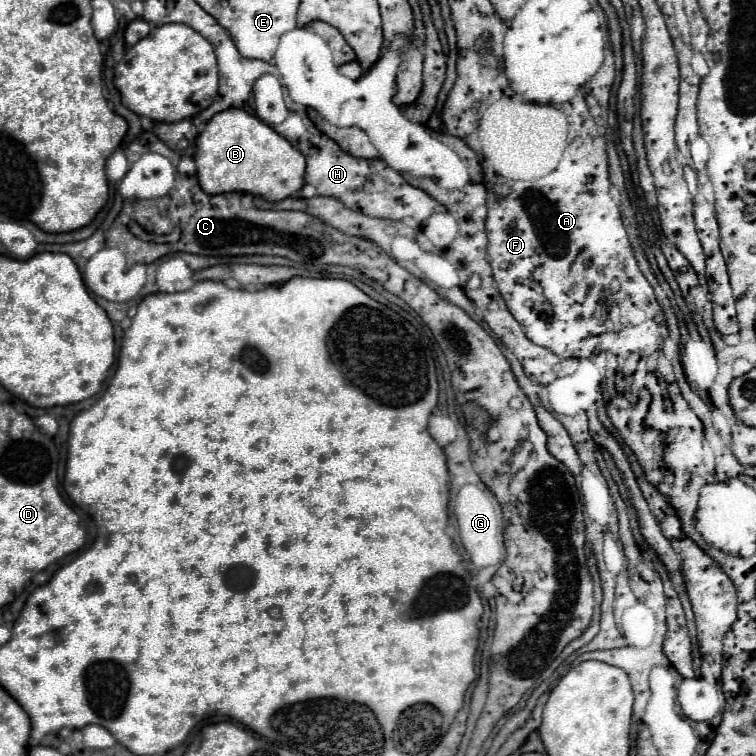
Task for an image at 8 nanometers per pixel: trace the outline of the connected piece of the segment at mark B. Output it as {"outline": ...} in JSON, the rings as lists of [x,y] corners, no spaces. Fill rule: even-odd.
{"outline":[[[246,110],[218,112],[196,140],[196,176],[206,194],[244,192],[270,202],[294,196],[304,186],[306,160],[272,126],[262,124]]]}

